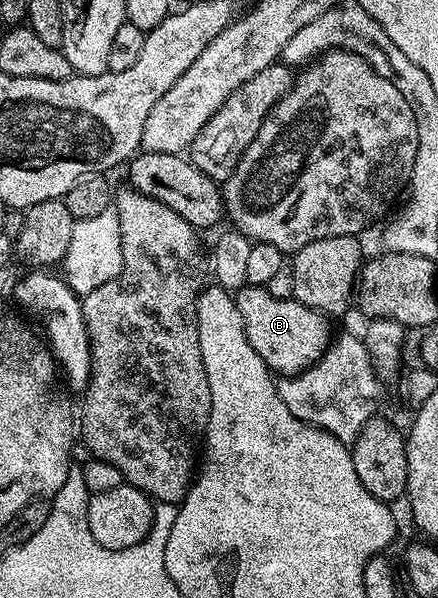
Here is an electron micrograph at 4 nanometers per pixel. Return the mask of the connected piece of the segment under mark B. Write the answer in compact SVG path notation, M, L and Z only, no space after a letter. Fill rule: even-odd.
M245 285L233 294L236 311L240 311L240 319L244 319L244 335L248 335L248 343L252 343L252 351L264 359L266 366L278 375L302 373L310 365L321 359L322 353L330 346L331 318L325 313L316 311L312 307L304 307L304 303L293 299L276 299L268 290L260 285Z

